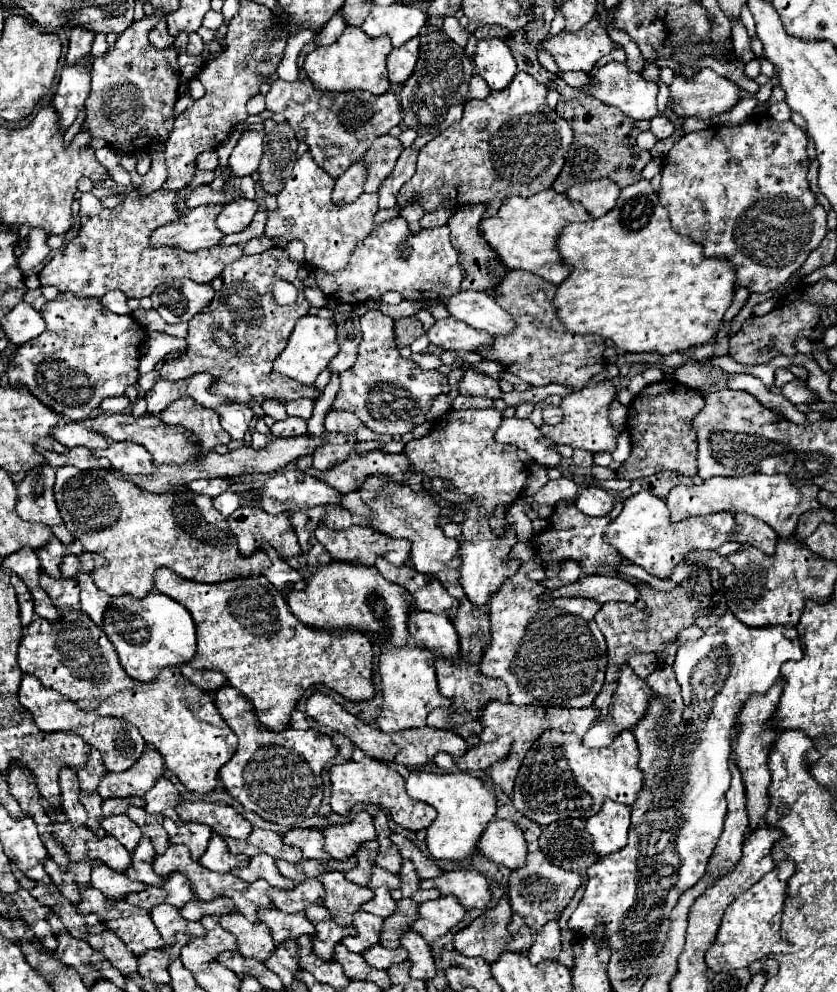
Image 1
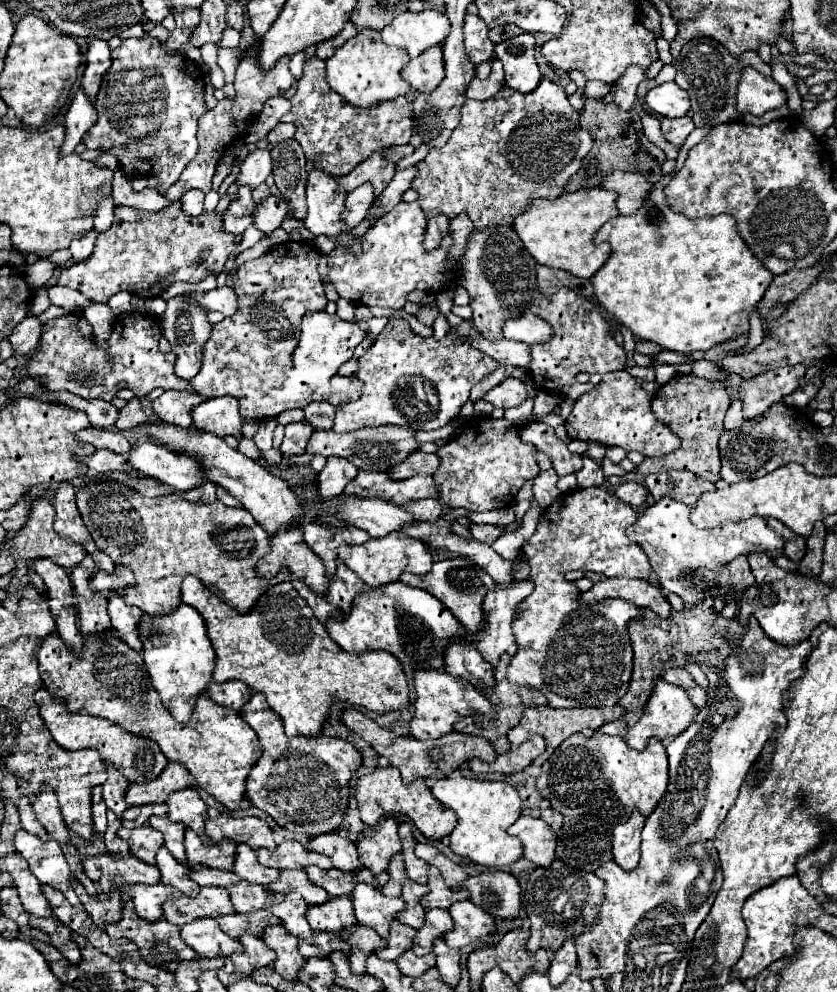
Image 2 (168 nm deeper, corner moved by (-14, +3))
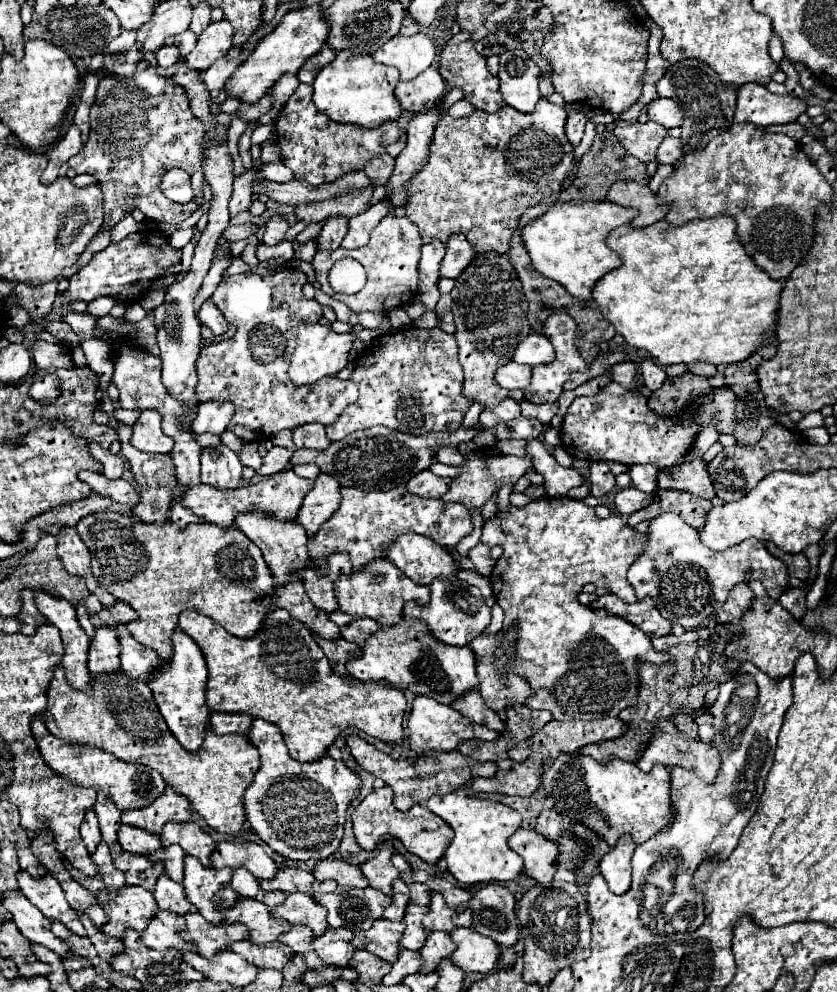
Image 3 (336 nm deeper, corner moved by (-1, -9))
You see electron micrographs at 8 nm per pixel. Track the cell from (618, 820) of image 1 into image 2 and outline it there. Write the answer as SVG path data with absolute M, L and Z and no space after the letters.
M635 810L625 824L615 826L613 830L613 860L623 870L635 870L639 864L639 844L645 818Z

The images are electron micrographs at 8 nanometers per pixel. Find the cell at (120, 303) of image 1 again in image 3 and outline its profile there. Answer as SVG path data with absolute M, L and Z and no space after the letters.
M100 296L100 298L96 298L96 300L92 300L92 302L88 304L88 314L96 316L96 318L106 316L106 314L110 314L110 310L112 310L114 304L116 304L116 302L114 302L110 296Z

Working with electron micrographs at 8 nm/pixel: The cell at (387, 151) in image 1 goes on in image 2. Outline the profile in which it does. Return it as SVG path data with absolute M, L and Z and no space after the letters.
M375 152L367 160L363 160L363 164L355 166L353 172L349 172L347 176L341 176L339 178L339 188L343 188L343 192L347 194L347 192L355 190L357 186L369 182L375 190L375 196L377 196L385 190L385 186L391 182L395 172L397 172L397 168L391 162L387 162L381 156L381 152Z

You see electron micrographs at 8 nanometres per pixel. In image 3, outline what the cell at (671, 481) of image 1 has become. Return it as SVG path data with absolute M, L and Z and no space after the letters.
M658 488L654 492L654 500L650 506L646 506L640 512L634 512L628 516L628 524L636 526L644 520L652 520L654 516L662 514L662 512L674 512L678 516L682 516L682 520L694 528L702 528L702 524L706 522L706 512L712 508L710 500L702 500L690 492L682 492L682 490L662 490Z

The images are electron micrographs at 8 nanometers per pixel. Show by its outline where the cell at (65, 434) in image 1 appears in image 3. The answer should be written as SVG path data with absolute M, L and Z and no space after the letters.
M88 444L90 456L102 462L102 474L106 478L120 478L124 474L124 458L112 454L110 450L104 450L98 444Z

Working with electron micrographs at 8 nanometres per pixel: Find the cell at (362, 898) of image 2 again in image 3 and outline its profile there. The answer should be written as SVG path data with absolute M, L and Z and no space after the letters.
M378 918L372 922L372 928L354 932L352 944L360 950L368 950L386 962L394 962L398 956L398 940L402 936L404 922L390 922Z

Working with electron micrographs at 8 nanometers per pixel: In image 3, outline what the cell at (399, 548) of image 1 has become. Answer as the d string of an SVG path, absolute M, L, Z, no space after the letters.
M376 558L358 572L340 574L334 580L334 588L336 588L338 606L344 612L350 612L352 616L374 618L382 626L396 624L402 618L402 606L406 600L418 600L422 604L426 600L430 600L428 586L412 582L404 572L398 572L398 568L394 564L390 564L386 558Z

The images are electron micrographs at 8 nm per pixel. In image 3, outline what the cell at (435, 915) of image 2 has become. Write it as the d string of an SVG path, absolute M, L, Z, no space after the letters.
M428 932L420 954L426 964L430 964L430 972L438 968L438 960L444 960L454 950L454 942L446 932Z

